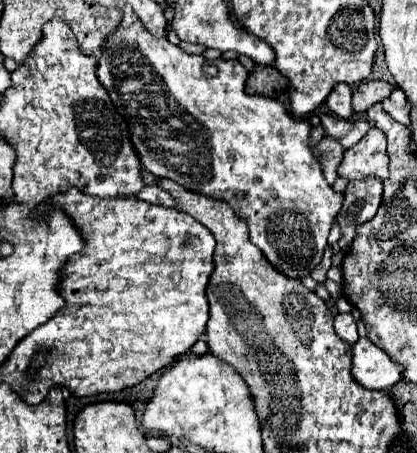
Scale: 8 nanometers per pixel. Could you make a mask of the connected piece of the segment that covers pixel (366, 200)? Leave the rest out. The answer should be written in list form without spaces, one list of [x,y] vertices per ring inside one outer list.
[[[377,176],[351,180],[345,190],[345,200],[341,212],[337,216],[337,224],[341,226],[341,250],[347,250],[351,240],[355,238],[355,228],[377,214],[377,208],[383,198],[383,180]]]

